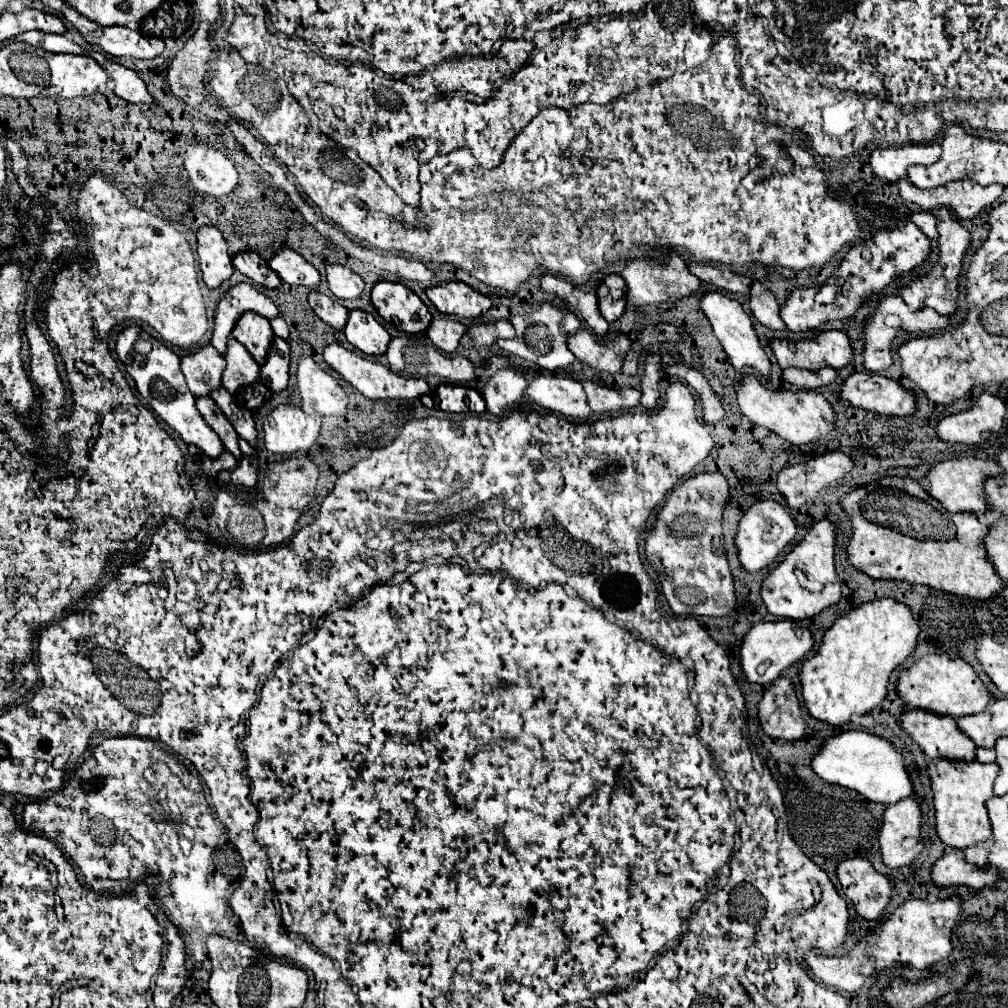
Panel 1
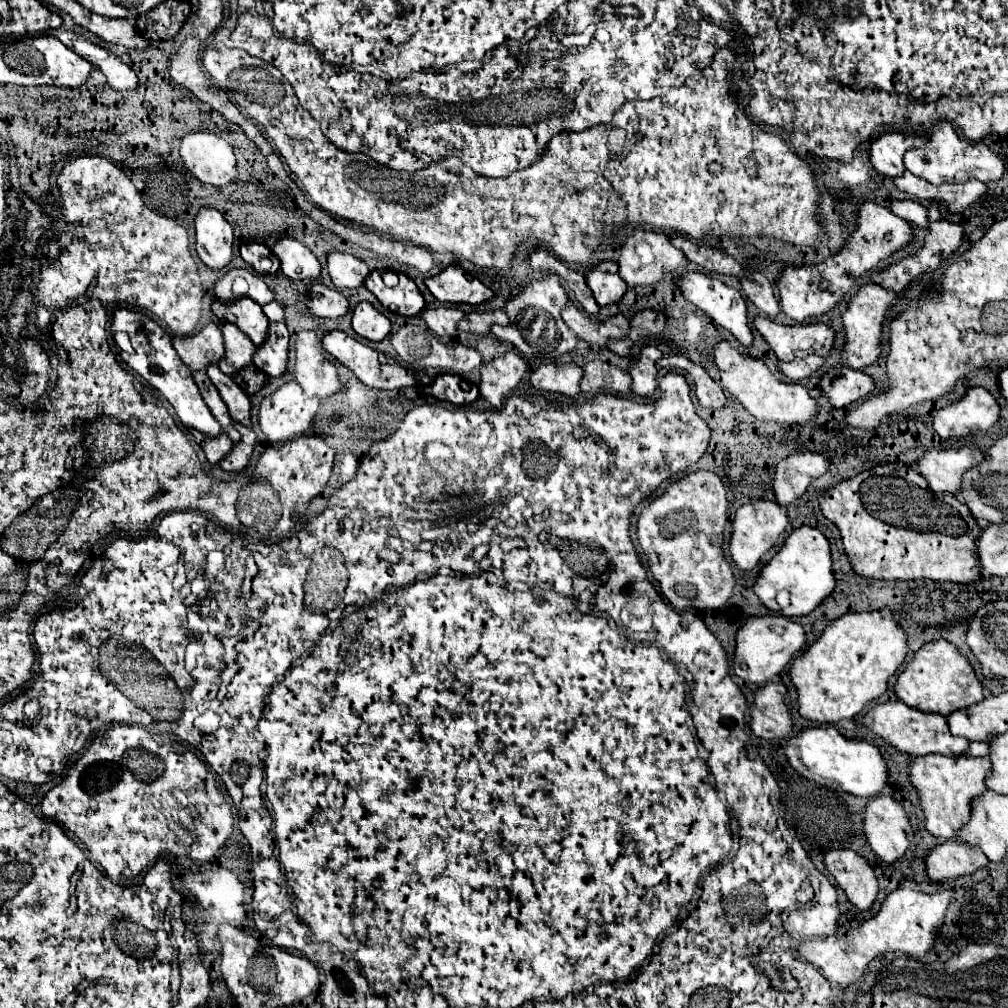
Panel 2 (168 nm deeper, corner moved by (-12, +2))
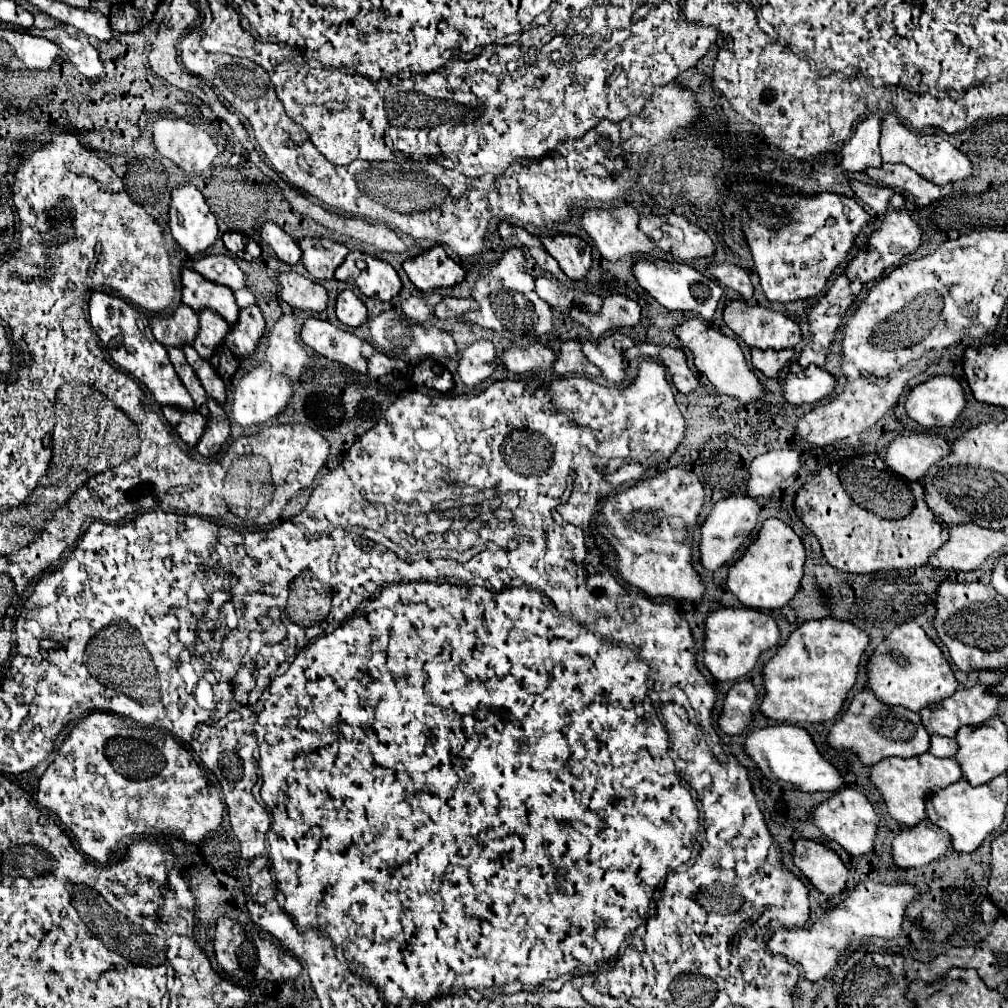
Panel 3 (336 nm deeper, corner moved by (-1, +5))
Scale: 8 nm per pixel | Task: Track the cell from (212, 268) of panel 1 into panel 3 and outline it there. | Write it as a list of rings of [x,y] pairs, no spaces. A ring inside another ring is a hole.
[[[183,183],[171,189],[169,229],[189,255],[205,251],[217,239],[217,219],[195,185]]]

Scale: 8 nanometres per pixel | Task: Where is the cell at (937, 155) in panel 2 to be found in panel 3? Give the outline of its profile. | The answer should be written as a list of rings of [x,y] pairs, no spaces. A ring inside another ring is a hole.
[[[885,115],[881,119],[879,147],[881,147],[883,163],[905,163],[913,171],[917,171],[921,177],[925,177],[927,181],[931,181],[935,185],[959,181],[959,179],[965,179],[973,173],[969,159],[959,149],[955,149],[947,139],[943,139],[937,133],[931,133],[931,135],[913,133],[895,115]]]

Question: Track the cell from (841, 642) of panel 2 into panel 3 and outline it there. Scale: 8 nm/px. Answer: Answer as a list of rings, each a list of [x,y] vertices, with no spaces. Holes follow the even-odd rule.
[[[825,617],[799,625],[761,669],[765,687],[765,697],[759,705],[761,715],[781,723],[821,723],[833,719],[855,683],[859,659],[867,643],[869,635],[857,631],[847,621]]]

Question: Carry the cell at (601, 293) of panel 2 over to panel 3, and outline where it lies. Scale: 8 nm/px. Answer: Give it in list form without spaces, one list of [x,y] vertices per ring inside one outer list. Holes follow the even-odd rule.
[[[555,235],[539,239],[569,279],[579,281],[589,273],[589,267],[593,263],[591,247],[583,239],[575,235]]]

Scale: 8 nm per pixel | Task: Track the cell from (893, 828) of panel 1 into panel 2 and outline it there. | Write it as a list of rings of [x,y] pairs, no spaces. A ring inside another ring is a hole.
[[[876,796],[874,800],[868,802],[866,812],[864,812],[864,834],[868,838],[868,844],[872,846],[872,850],[878,854],[878,858],[884,864],[892,864],[906,854],[906,850],[912,844],[912,838],[908,838],[908,832],[912,832],[910,818],[908,818],[904,806],[896,798]]]

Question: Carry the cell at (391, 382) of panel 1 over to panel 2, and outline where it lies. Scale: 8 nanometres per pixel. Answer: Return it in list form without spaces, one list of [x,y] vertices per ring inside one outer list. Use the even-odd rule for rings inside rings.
[[[330,332],[330,334],[326,334],[324,340],[322,340],[322,344],[324,344],[326,352],[330,352],[336,360],[340,360],[346,368],[350,368],[370,388],[400,390],[400,388],[410,386],[410,372],[404,366],[400,366],[392,356],[376,352],[374,348],[370,348],[370,346],[366,346],[366,344],[350,338],[344,332]]]

